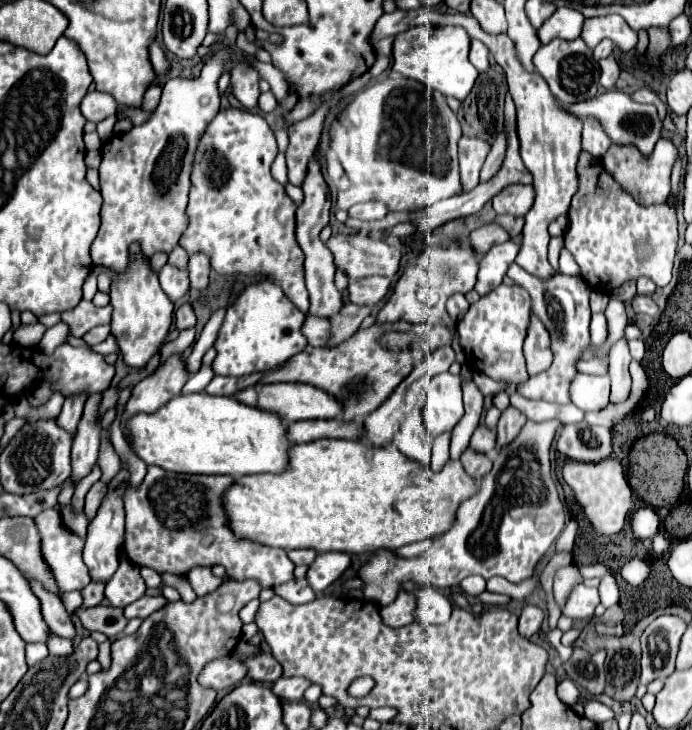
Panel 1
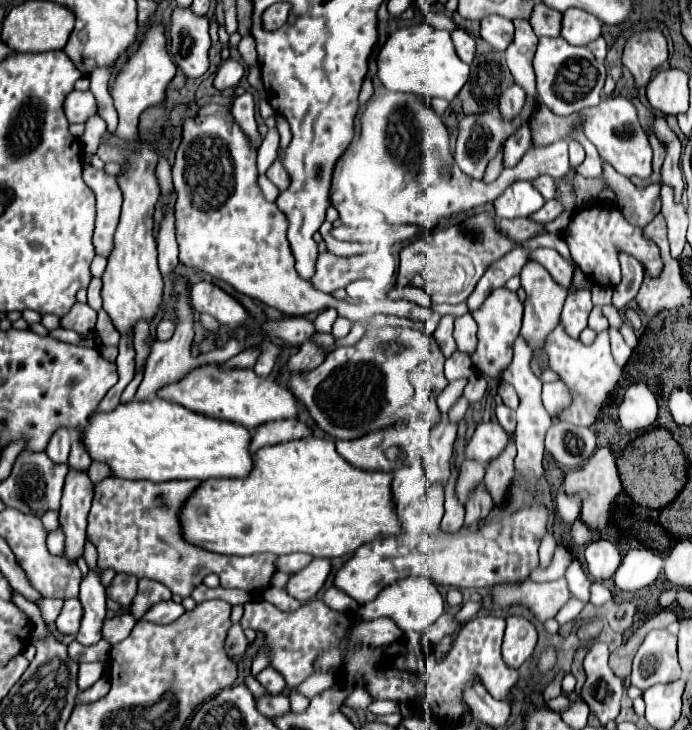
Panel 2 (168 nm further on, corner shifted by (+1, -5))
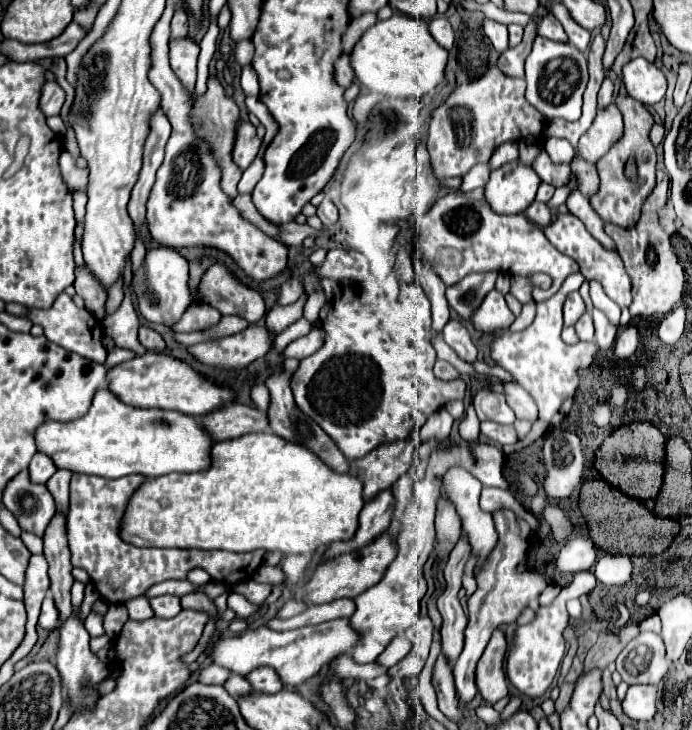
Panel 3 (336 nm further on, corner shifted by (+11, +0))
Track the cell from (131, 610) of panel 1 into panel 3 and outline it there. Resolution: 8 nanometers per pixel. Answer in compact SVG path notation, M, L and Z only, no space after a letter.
M157 596L149 600L157 618L173 618L181 612L181 604L177 596Z

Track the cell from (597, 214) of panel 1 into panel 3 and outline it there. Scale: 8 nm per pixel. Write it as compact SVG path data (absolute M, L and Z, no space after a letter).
M561 212L561 214L557 214L557 218L555 218L543 232L545 232L547 240L549 240L557 250L561 250L561 252L565 252L567 256L571 256L571 258L577 260L579 270L581 270L581 274L583 274L585 278L599 280L609 298L613 298L619 306L629 306L629 302L631 302L631 282L629 282L629 276L627 276L625 268L621 266L621 258L619 258L617 254L613 254L613 252L607 252L607 250L587 232L585 224L583 224L577 216L569 214L569 212Z

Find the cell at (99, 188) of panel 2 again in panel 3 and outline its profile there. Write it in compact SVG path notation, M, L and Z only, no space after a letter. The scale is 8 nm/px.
M63 150L61 152L61 158L59 158L59 166L61 166L61 174L65 178L65 182L69 184L71 190L77 190L77 192L87 192L87 184L89 184L89 170L85 168L79 168L75 164L75 158Z

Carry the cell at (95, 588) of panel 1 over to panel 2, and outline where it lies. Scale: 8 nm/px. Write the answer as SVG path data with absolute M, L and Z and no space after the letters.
M67 599L63 603L63 609L59 613L59 617L55 619L55 627L59 633L67 633L67 635L75 635L79 629L79 619L81 619L81 603L79 599Z

